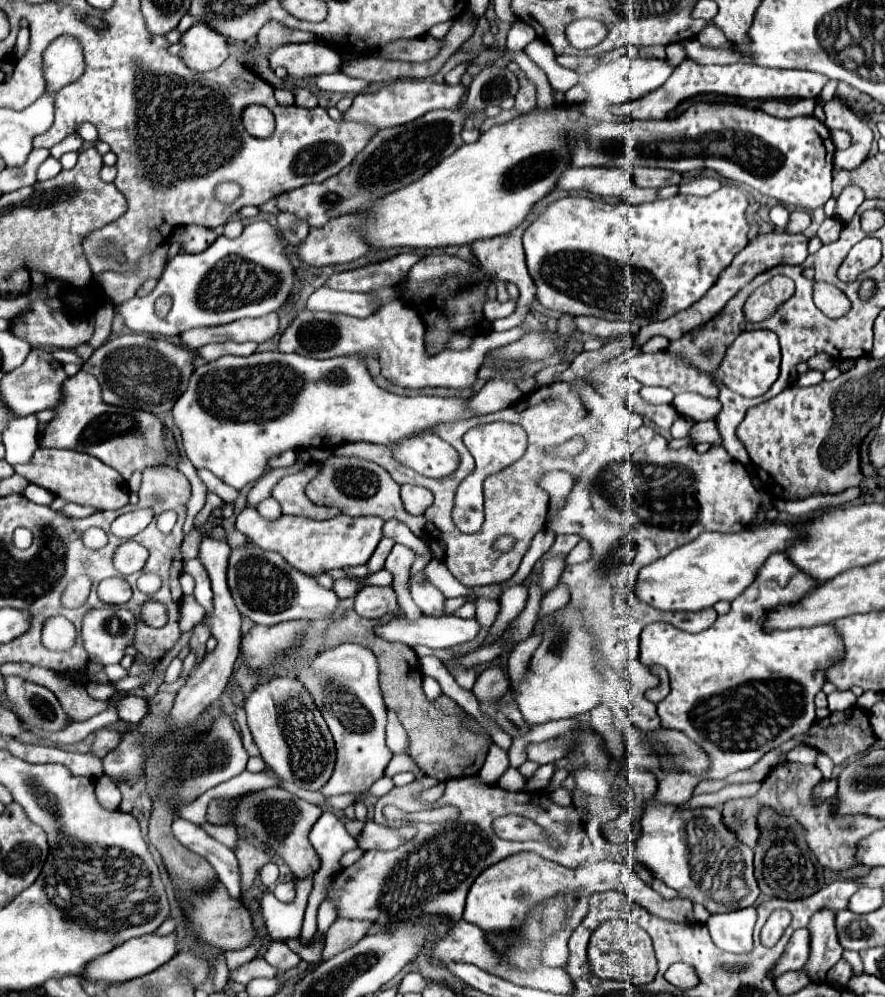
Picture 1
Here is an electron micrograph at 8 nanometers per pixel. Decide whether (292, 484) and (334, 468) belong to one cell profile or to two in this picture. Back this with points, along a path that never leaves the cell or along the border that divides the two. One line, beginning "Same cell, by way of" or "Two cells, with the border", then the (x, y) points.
Two cells, with the border (324, 462), (319, 475), (311, 482), (308, 482), (305, 495), (313, 505), (336, 507), (342, 511), (342, 514)

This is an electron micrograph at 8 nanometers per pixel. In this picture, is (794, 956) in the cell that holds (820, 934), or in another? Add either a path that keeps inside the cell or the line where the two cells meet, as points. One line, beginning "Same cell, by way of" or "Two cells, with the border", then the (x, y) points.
Two cells, with the border (802, 969), (807, 964), (811, 952), (811, 934), (808, 926)

